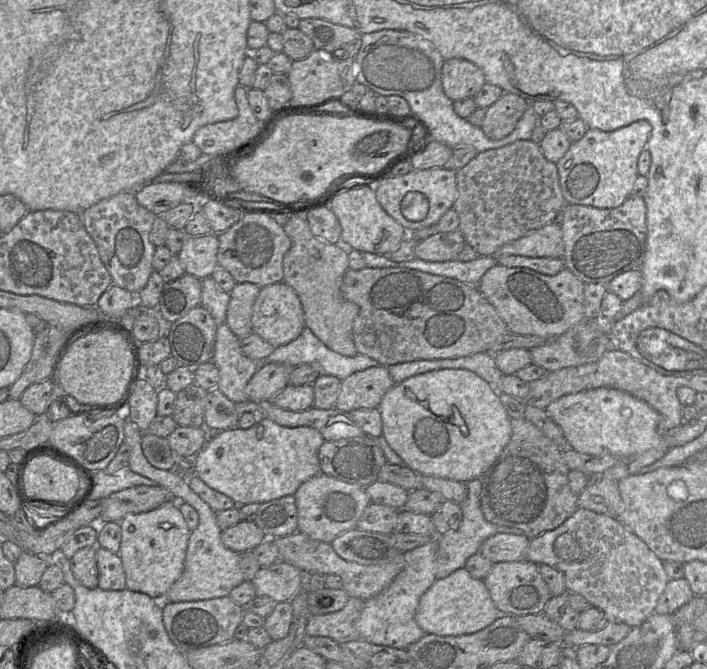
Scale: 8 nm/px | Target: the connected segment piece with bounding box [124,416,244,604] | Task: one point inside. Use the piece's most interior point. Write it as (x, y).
(211, 570)

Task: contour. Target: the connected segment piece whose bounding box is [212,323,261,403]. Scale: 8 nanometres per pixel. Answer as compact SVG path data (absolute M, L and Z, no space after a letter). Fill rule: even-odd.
M226 323L217 325L212 362L219 370L217 388L234 403L248 401L247 385L261 361L254 361L244 355L240 338L232 333Z

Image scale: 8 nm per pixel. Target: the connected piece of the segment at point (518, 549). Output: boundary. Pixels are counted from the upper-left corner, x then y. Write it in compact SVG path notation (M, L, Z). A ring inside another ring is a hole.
M496 534L486 539L478 553L493 564L526 560L530 539L525 535Z

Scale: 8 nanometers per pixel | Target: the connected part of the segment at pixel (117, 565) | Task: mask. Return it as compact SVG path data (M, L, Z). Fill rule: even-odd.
M96 545L96 560L99 568L98 588L116 591L127 588L123 564L118 554Z

